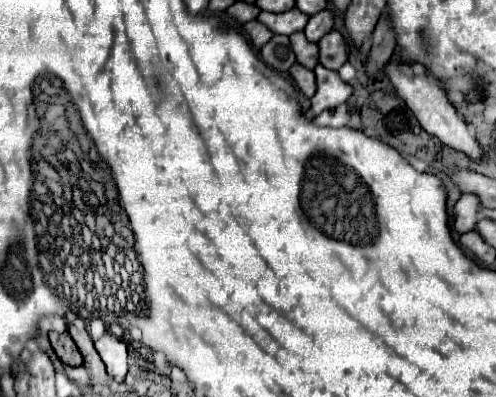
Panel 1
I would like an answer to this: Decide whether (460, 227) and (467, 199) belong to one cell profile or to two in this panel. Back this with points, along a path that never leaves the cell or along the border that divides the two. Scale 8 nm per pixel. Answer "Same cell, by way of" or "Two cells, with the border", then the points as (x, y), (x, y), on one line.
Same cell, by way of (470, 214)

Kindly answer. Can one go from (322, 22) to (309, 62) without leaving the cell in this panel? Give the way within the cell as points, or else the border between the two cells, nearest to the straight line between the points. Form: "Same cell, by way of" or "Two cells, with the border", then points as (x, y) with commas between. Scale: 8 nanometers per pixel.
Two cells, with the border (304, 31), (306, 38), (310, 42), (318, 43)

